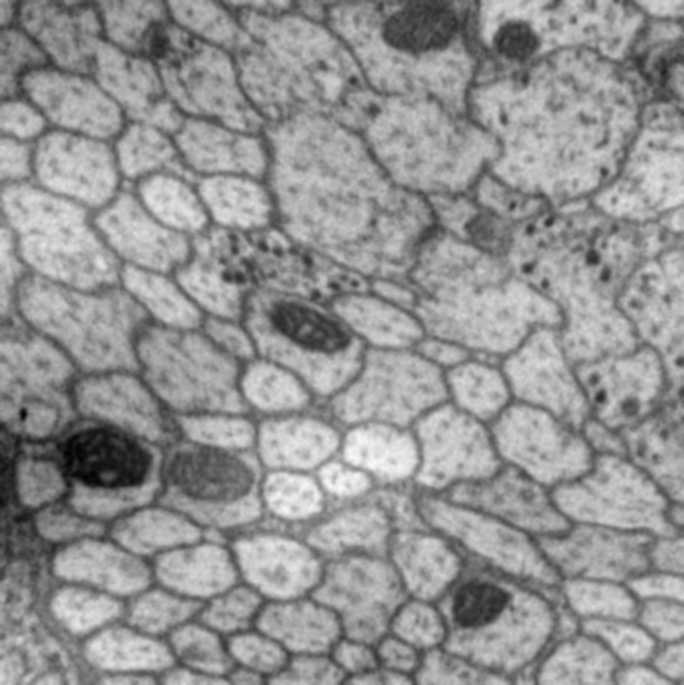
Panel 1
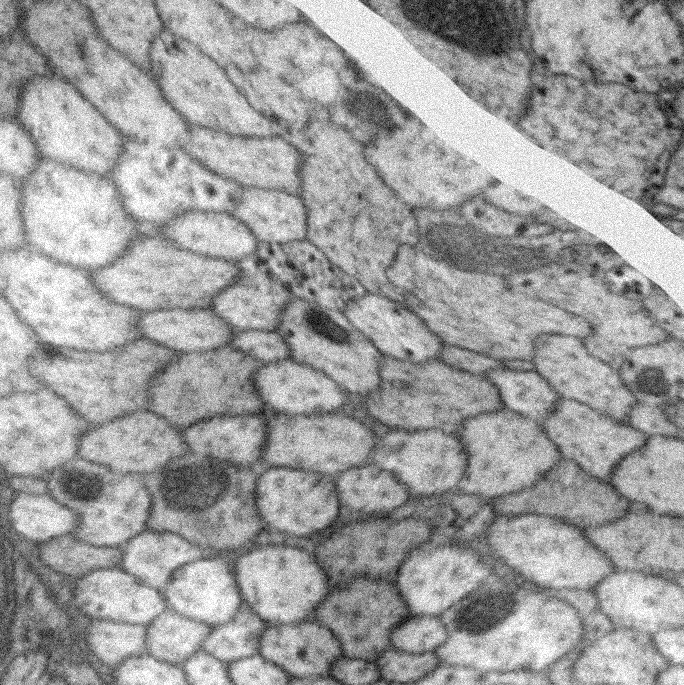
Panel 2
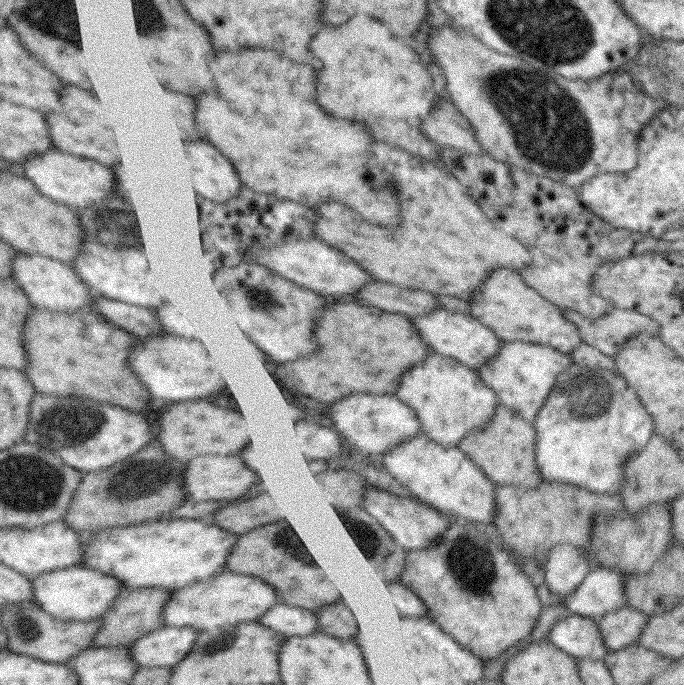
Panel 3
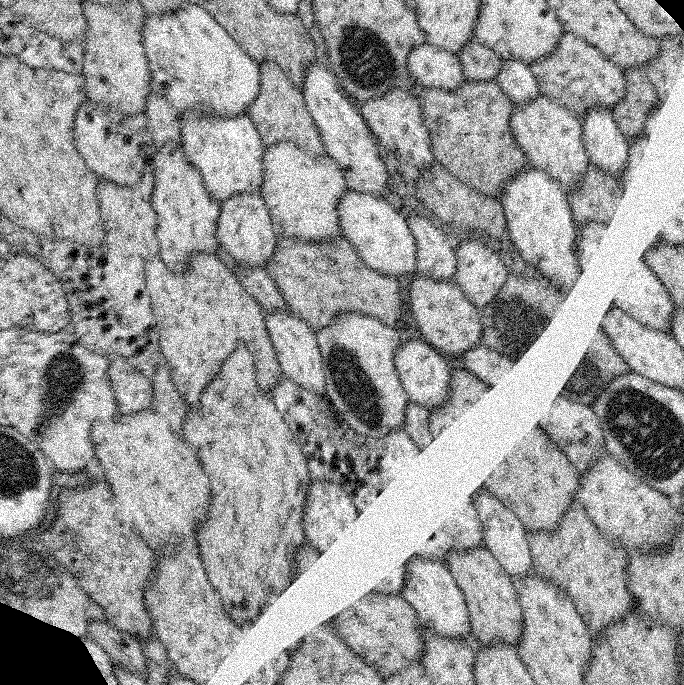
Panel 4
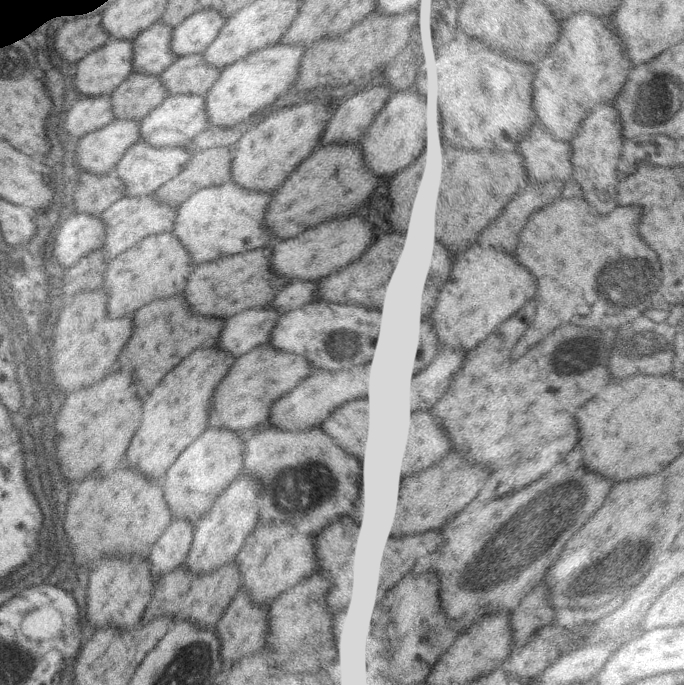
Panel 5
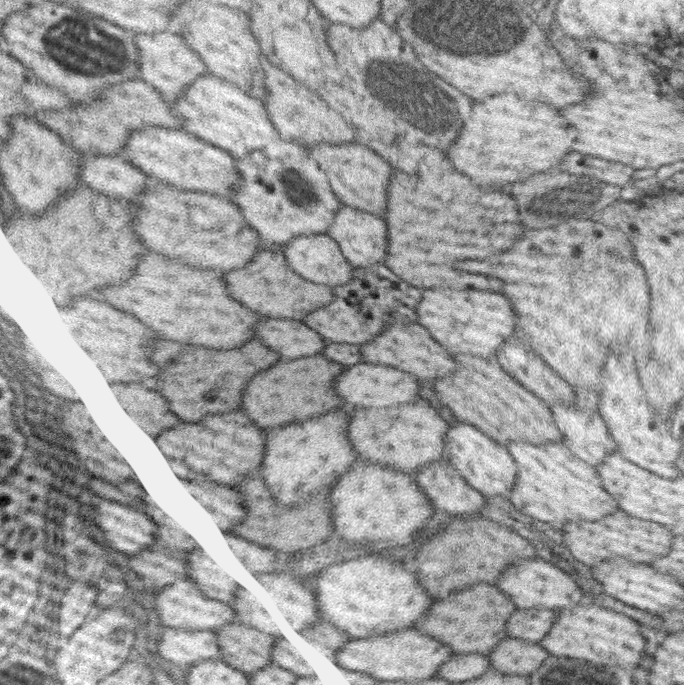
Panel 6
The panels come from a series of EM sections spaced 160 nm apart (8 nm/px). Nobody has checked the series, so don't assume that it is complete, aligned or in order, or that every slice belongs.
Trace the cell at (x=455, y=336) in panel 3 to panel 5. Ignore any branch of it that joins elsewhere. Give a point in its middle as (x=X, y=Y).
(x=546, y=154)

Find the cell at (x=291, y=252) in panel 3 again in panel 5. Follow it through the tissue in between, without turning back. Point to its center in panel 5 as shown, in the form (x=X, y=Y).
(x=486, y=287)

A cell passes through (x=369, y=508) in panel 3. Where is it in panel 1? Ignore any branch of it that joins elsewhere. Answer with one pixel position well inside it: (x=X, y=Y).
(x=427, y=567)

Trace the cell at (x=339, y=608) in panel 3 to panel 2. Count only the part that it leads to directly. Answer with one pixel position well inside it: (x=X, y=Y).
(x=396, y=666)

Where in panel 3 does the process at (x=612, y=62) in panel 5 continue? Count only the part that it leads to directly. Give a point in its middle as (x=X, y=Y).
(x=525, y=373)

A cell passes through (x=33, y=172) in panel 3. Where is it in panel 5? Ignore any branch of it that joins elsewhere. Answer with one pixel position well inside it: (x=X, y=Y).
(x=304, y=407)

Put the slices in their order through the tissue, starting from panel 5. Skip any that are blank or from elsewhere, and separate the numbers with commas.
5, 6, 2, 1, 4, 3

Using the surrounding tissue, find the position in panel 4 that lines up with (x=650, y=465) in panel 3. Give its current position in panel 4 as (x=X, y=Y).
(x=169, y=18)

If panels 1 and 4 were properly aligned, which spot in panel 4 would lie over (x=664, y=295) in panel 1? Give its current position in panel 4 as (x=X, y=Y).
(x=38, y=175)

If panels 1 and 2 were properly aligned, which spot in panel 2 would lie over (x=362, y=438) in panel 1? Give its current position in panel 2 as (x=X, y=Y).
(x=379, y=435)

